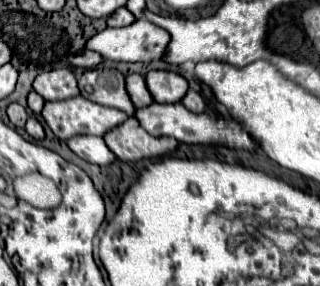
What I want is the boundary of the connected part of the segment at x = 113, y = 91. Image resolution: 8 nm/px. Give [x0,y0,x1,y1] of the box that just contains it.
[78,68,136,116]

